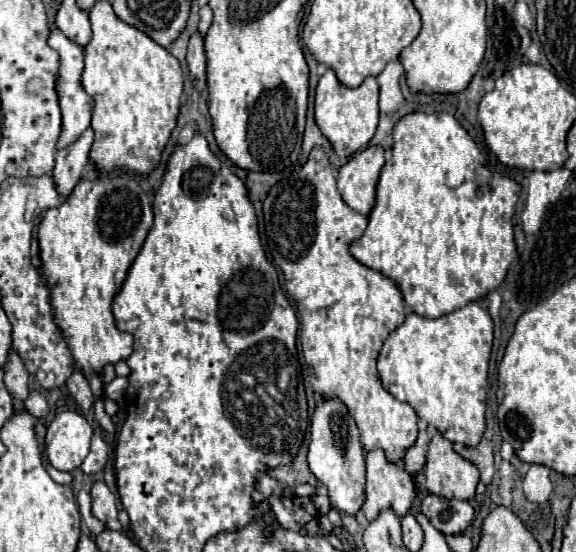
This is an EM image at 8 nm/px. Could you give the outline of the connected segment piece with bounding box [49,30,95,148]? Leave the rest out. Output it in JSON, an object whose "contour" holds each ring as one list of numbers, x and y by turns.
{"contour":[[51,30,49,34,49,46,55,48,61,56,61,66,59,66,59,76,57,76,57,94,59,94,59,104,61,104,61,114,63,114,63,130,57,142,57,148,65,148,73,144,91,124,91,110,95,106,93,98,83,90,81,86,81,72,83,72,83,48,65,38,59,30]]}

